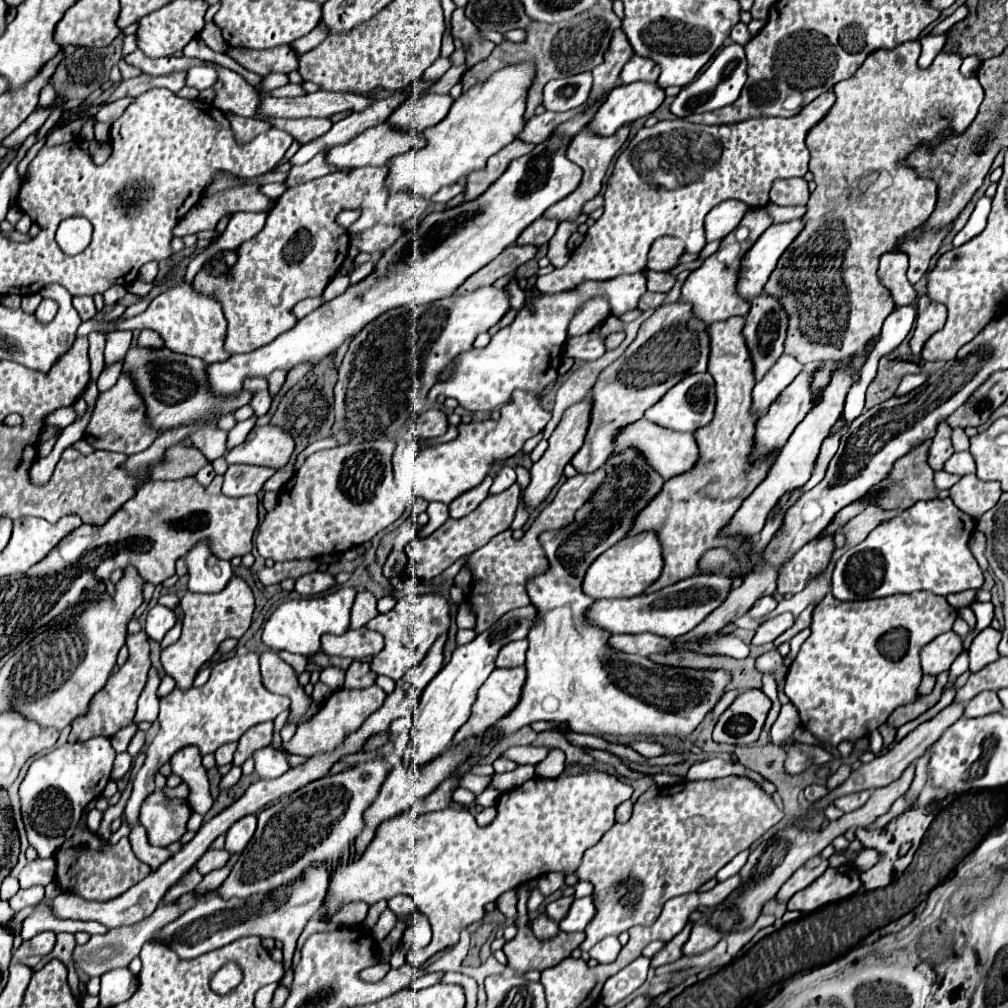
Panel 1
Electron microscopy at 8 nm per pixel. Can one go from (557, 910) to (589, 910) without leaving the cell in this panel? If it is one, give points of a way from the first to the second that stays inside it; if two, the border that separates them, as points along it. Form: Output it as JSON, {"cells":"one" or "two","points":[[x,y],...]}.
{"cells":"two","points":[[559,923],[559,921],[562,920],[562,918],[564,918],[564,916],[566,916],[566,914],[569,912],[570,906],[574,903],[576,896]]}

